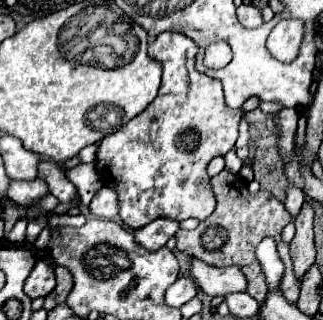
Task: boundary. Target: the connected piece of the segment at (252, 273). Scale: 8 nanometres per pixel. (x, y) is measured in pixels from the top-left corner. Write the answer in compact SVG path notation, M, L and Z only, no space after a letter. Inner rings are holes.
M222 170L220 174L216 174L212 178L212 188L214 188L214 194L216 194L216 200L218 200L216 210L210 214L210 218L202 220L192 232L178 230L176 232L176 248L180 252L184 252L186 256L198 258L198 260L202 260L210 266L240 266L244 270L246 278L248 278L248 294L252 298L256 298L258 304L264 304L264 300L268 296L268 284L266 284L262 266L260 266L254 250L256 250L256 244L262 238L270 236L270 238L276 240L278 254L280 254L280 258L284 260L284 266L286 266L280 292L286 294L286 298L292 304L296 304L300 288L298 288L296 278L294 278L290 248L288 248L288 244L284 244L280 240L282 228L292 220L292 216L288 214L284 204L280 200L276 200L268 190L260 190L256 194L250 194L246 182L238 174L232 174L228 170Z

